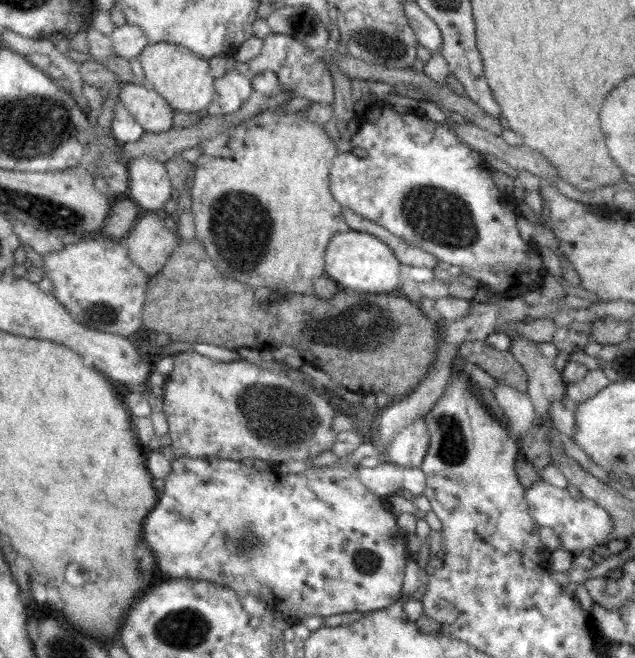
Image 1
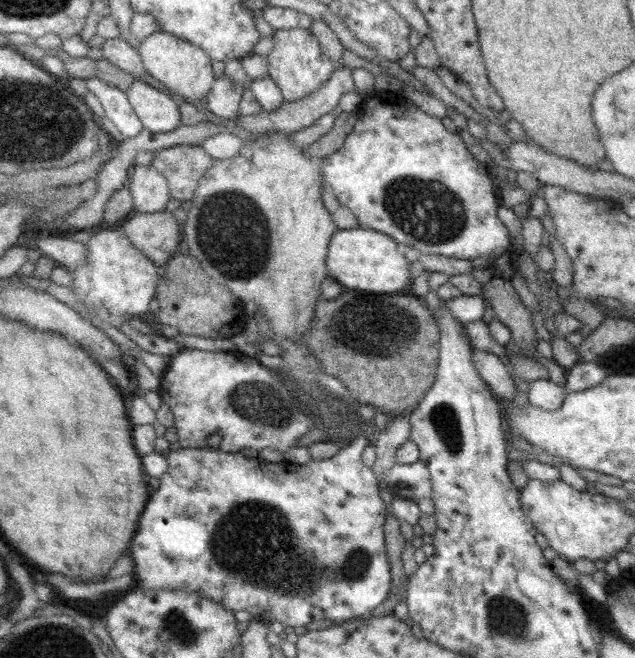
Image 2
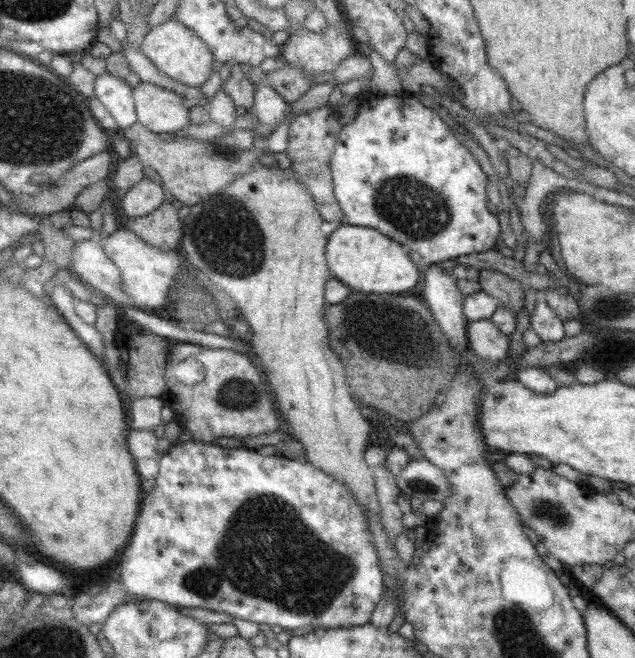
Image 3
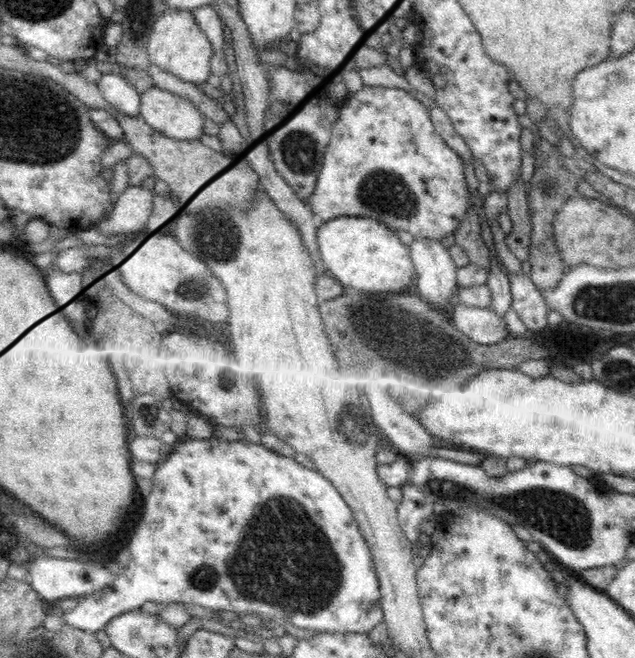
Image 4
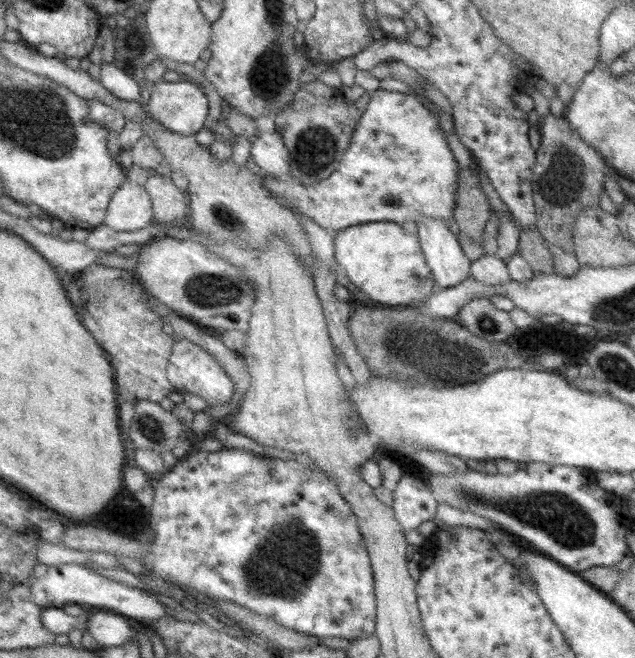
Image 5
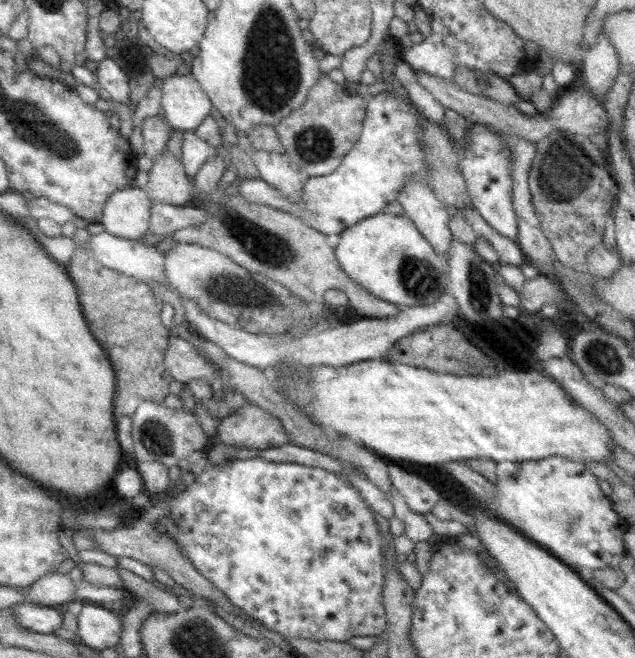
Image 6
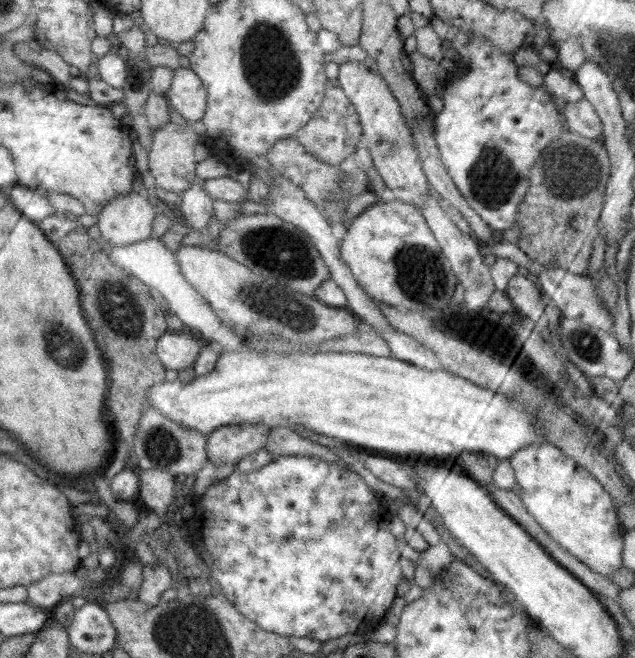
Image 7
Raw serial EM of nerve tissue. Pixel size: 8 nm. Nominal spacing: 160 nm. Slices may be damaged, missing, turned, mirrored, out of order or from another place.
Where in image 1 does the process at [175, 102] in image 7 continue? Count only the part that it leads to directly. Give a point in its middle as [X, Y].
[148, 109]

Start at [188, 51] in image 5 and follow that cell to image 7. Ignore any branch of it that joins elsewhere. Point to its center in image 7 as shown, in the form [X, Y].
[172, 2]

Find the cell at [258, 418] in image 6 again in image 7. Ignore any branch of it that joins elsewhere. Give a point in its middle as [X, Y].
[228, 444]

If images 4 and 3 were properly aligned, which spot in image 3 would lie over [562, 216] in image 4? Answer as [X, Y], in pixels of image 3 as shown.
[571, 220]

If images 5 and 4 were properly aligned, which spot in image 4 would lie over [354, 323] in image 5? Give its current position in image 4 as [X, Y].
[345, 318]

